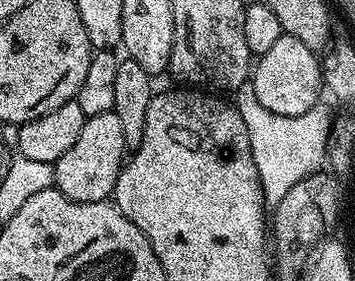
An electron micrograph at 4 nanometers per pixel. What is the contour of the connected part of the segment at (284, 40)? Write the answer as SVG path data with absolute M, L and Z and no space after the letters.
M282 32L273 47L256 59L251 70L251 85L259 104L263 104L267 112L275 112L279 116L303 116L303 112L322 101L322 59L314 50L307 48L307 44Z

